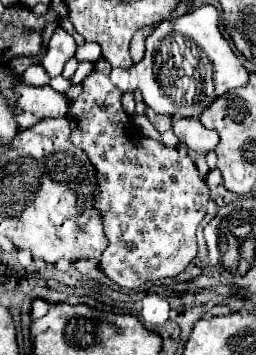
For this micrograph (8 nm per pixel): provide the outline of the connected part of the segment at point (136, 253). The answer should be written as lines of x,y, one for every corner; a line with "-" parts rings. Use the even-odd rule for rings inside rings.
94,72
84,82
84,92
70,106
68,120
72,128
72,144
86,150
90,162
98,170
100,194
96,198
98,210
102,212
104,232
110,240
110,246
100,258
102,272
120,284
122,288
138,288
148,280
162,280
178,276
186,266
196,258
196,228
206,214
208,204
208,186
198,176
196,164
182,150
172,150
162,146
152,138
144,138
130,122
130,116
122,110
122,94
110,82
108,76
-
126,220
136,220
136,226
126,224

